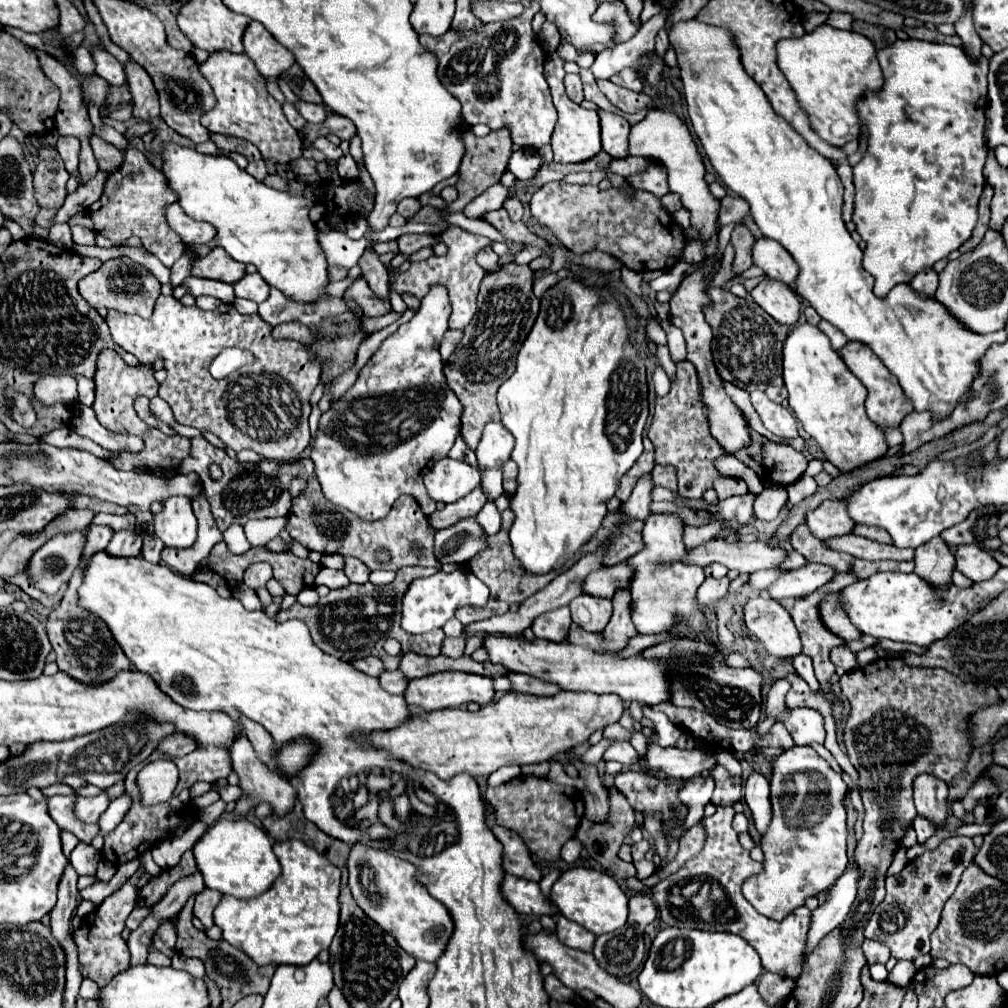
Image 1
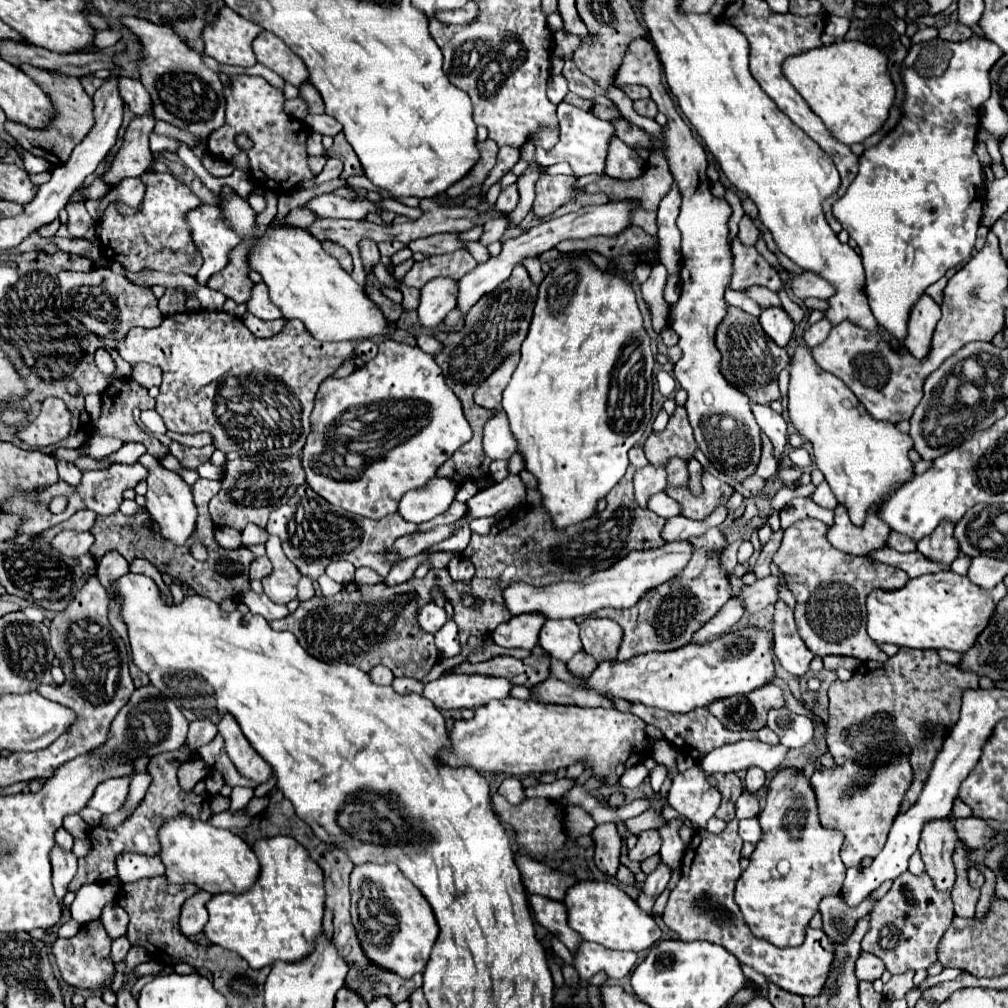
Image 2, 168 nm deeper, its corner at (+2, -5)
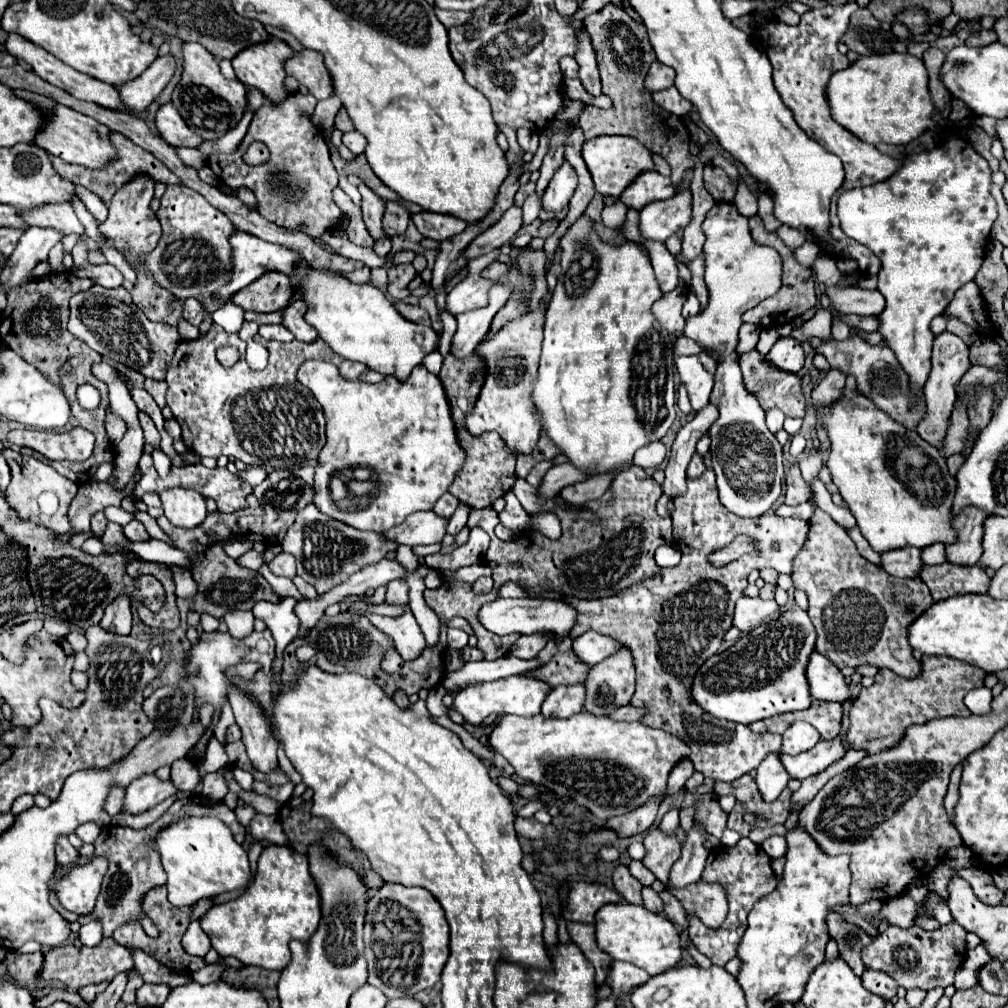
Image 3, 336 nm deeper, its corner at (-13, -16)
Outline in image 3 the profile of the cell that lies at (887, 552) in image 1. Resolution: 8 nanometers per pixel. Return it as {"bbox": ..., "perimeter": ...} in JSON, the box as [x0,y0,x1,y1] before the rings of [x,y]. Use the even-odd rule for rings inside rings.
{"bbox":[922,564,990,600],"perimeter":[[[938,564],[922,568],[922,582],[928,584],[934,600],[946,600],[958,594],[986,594],[990,578],[980,564],[958,566]]]}

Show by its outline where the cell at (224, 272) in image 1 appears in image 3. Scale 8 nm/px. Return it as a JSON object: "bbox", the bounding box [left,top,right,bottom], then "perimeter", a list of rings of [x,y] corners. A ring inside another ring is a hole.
{"bbox":[232,272,294,312],"perimeter":[[[268,272],[258,278],[254,284],[232,296],[232,302],[242,310],[252,312],[278,312],[284,304],[290,304],[294,296],[294,288],[290,278],[280,272]]]}

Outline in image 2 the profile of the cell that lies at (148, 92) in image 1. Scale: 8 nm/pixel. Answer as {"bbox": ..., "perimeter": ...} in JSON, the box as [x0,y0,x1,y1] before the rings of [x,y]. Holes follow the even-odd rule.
{"bbox":[105,113,155,187],"perimeter":[[[149,113],[131,119],[123,137],[123,147],[117,151],[113,165],[105,175],[105,183],[109,187],[117,185],[125,177],[141,175],[151,165],[153,153],[149,149],[149,135],[153,127],[155,127],[155,117]]]}

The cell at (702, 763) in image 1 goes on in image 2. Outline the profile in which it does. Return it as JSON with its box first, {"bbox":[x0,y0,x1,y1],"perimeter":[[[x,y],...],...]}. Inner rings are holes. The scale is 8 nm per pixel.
{"bbox":[699,741,787,777],"perimeter":[[[737,741],[731,745],[723,745],[707,753],[699,767],[707,777],[715,773],[739,773],[749,767],[759,767],[767,773],[779,769],[787,755],[785,745],[765,745],[761,741]]]}

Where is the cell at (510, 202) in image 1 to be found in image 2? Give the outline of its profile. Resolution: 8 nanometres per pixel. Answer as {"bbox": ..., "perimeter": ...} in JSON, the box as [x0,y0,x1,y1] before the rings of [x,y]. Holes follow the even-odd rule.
{"bbox":[495,183,519,213],"perimeter":[[[513,183],[511,187],[503,189],[497,203],[495,203],[495,209],[497,211],[505,211],[505,213],[511,213],[515,207],[517,207],[517,201],[519,201],[519,195],[517,195],[517,185]]]}

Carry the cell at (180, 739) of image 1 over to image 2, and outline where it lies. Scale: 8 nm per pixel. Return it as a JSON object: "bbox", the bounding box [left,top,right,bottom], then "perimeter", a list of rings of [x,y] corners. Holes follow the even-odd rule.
{"bbox":[185,721,217,751],"perimeter":[[[191,721],[189,723],[189,735],[187,735],[187,741],[185,745],[191,749],[191,751],[197,751],[199,747],[207,745],[213,737],[217,735],[217,727],[211,723],[211,721]]]}

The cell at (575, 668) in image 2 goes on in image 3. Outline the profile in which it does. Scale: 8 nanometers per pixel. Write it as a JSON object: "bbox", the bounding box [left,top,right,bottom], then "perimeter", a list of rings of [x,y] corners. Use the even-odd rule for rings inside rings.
{"bbox":[542,684,584,718],"perimeter":[[[584,684],[552,688],[542,704],[542,714],[546,718],[570,718],[578,714],[584,704]]]}

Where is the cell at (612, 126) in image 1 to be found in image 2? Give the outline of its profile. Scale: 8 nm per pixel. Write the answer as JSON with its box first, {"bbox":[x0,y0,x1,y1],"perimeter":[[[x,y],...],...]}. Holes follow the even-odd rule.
{"bbox":[605,137,645,179],"perimeter":[[[613,137],[613,141],[609,143],[605,173],[615,179],[633,179],[643,173],[643,167],[645,161],[631,147]]]}

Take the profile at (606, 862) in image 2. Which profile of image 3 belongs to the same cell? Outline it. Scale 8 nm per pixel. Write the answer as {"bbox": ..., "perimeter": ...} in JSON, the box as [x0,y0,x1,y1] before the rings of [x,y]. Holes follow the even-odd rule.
{"bbox":[614,866,642,904],"perimeter":[[[618,866],[614,870],[614,886],[616,886],[616,892],[622,894],[624,902],[642,904],[642,884],[630,876],[626,866]]]}

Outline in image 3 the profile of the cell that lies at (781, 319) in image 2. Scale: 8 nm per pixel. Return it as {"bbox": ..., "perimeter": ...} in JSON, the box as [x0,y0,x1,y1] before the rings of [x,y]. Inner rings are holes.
{"bbox":[766,336,804,374],"perimeter":[[[784,336],[772,346],[766,360],[768,364],[772,364],[772,368],[780,368],[782,372],[798,374],[800,368],[804,366],[804,350],[798,340]]]}

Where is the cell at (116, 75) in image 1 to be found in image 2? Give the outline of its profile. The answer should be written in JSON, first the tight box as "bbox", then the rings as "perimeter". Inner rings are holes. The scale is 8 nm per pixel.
{"bbox":[117,77,151,115],"perimeter":[[[117,77],[117,85],[119,85],[119,93],[121,93],[123,101],[129,105],[129,109],[135,115],[151,113],[151,101],[149,101],[149,95],[147,95],[145,87],[141,85],[141,81],[129,79],[129,77]]]}

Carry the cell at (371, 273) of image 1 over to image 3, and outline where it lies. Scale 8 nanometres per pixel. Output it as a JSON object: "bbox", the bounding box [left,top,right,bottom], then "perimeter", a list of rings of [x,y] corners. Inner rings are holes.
{"bbox":[358,184,386,240],"perimeter":[[[366,184],[358,186],[360,194],[362,194],[362,214],[364,214],[364,222],[366,228],[370,232],[370,236],[374,240],[384,238],[386,234],[382,232],[382,214],[384,214],[384,200],[380,196],[376,196]]]}

